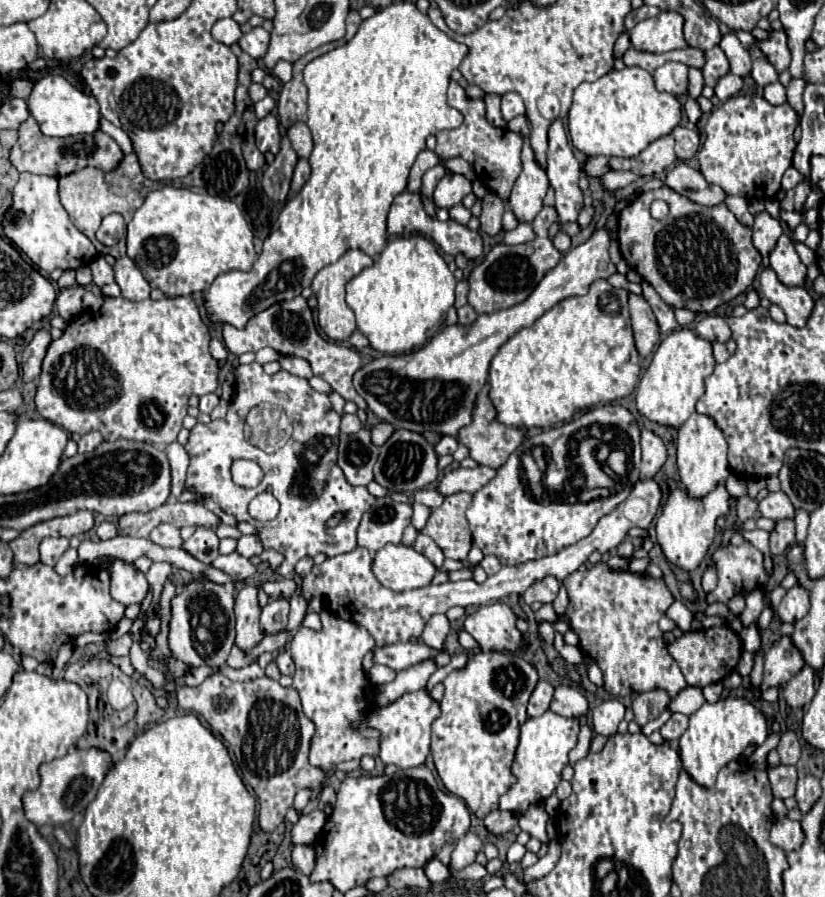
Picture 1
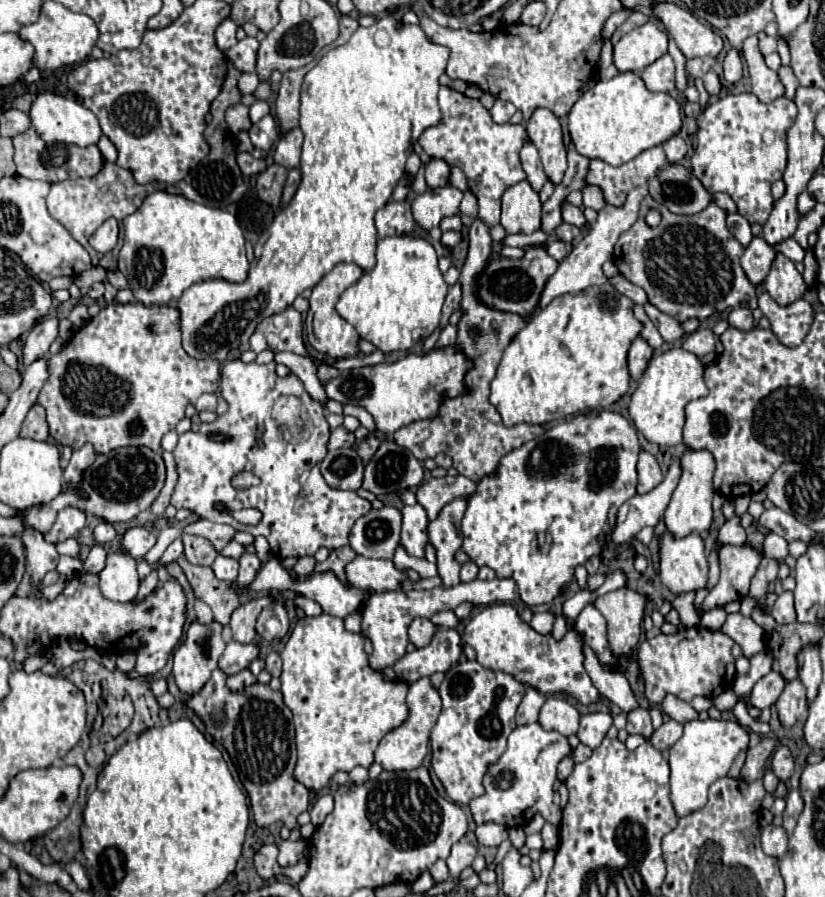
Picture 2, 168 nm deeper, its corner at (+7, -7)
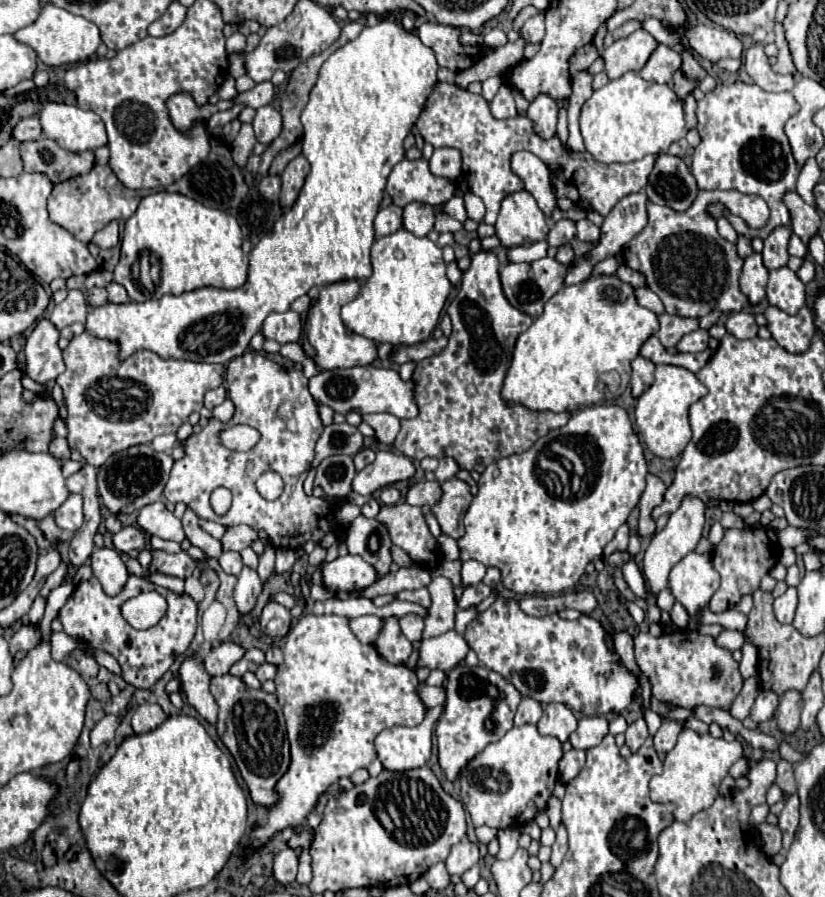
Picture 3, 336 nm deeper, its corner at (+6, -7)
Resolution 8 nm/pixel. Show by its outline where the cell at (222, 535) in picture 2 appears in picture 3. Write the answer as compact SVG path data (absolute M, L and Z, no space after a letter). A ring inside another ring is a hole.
M247 525L227 527L225 535L219 539L223 551L241 551L243 547L249 547L257 539L257 531L253 531Z

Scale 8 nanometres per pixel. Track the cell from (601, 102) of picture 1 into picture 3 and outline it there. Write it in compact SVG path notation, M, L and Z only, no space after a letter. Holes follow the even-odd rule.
M629 71L593 91L593 95L581 107L579 127L587 151L597 161L629 163L643 159L649 153L663 153L673 141L685 137L685 113L679 97L669 85L645 81L639 77L639 73Z

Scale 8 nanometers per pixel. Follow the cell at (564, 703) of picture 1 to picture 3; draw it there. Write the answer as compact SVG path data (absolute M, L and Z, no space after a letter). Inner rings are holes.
M547 703L543 707L543 717L539 719L537 729L541 735L553 735L565 743L577 729L577 717L563 703Z

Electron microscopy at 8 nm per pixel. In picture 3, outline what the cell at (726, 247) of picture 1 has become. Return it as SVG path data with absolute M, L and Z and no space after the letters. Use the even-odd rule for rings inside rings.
M699 191L699 199L683 213L671 211L669 207L655 205L653 201L647 201L647 213L649 213L649 223L645 229L635 235L623 249L623 263L645 275L647 287L659 295L659 299L665 305L665 313L669 315L681 315L681 317L703 317L709 315L711 311L743 311L749 305L747 295L741 293L739 289L739 275L743 267L743 259L737 255L735 243L725 241L719 231L717 231L717 221L713 215L707 213L707 207L713 203L725 205L731 213L737 213L749 225L765 225L769 219L769 207L763 199L757 195L743 195L739 191Z

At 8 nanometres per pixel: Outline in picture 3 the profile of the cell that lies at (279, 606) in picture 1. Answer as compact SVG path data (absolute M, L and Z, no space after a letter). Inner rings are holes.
M269 601L263 607L259 625L261 625L261 633L267 637L285 637L291 629L291 615L283 605Z

